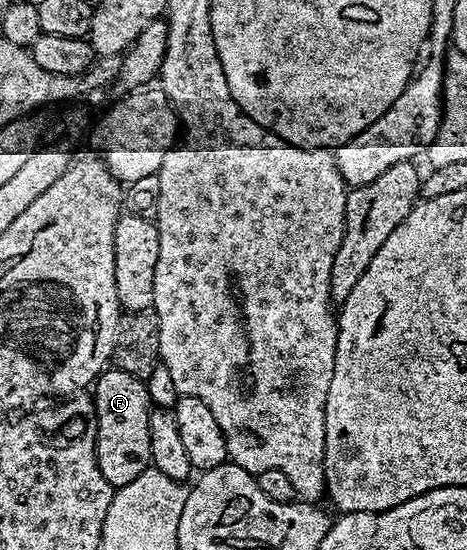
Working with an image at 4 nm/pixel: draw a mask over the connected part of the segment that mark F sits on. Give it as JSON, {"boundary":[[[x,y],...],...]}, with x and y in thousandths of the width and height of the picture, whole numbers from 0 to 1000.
{"boundary":[[[238,667],[210,685],[199,713],[197,755],[210,771],[206,840],[214,862],[251,891],[300,869],[300,862],[323,849],[317,789],[317,760],[325,747],[321,718],[306,693],[293,691],[283,680],[266,680],[248,667]]]}

